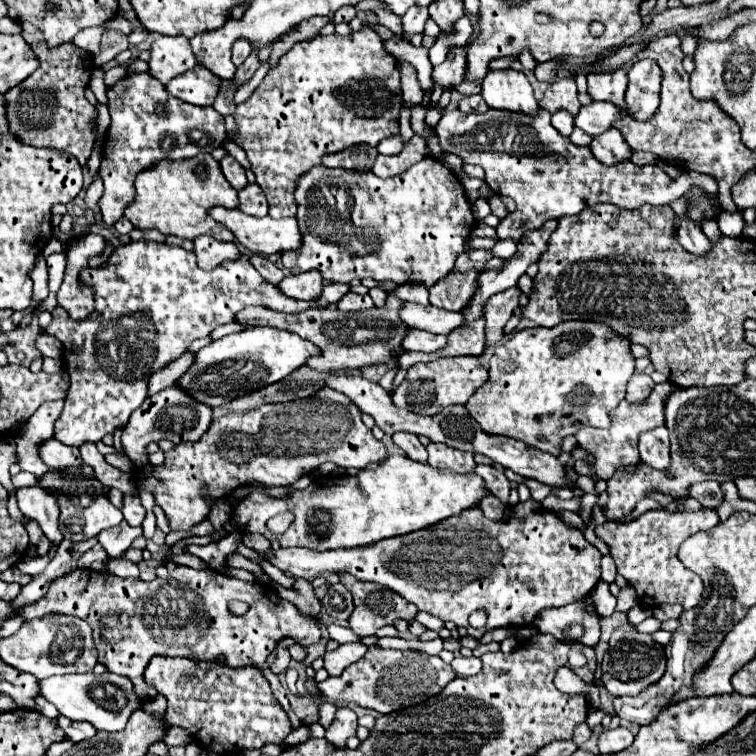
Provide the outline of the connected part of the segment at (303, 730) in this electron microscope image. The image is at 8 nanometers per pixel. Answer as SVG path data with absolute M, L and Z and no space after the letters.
M303 725L303 727L299 727L297 731L293 731L293 733L285 739L285 745L293 747L293 745L299 745L299 743L305 743L307 739L309 739L309 729Z

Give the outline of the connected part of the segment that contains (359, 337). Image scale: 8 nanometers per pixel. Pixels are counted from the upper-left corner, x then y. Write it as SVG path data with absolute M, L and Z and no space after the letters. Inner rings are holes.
M387 297L387 305L383 309L369 309L365 313L343 313L337 309L309 309L301 311L297 315L285 315L277 313L269 307L247 307L237 315L235 323L243 327L275 327L275 329L287 329L297 333L299 337L311 341L315 347L321 347L321 355L315 355L305 363L309 369L315 371L343 371L343 369L353 369L353 367L363 367L363 365L375 365L391 359L395 351L401 349L401 341L405 337L407 325L401 323L397 317L399 307L403 301L395 297Z

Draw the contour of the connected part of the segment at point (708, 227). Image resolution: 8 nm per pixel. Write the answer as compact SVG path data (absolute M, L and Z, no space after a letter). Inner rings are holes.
M703 217L703 219L701 219L701 229L703 229L703 233L705 233L707 237L711 237L711 239L715 239L715 237L721 235L721 231L719 231L715 219L707 219L707 217Z

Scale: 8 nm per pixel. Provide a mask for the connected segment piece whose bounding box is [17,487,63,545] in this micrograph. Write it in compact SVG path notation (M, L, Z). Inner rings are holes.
M19 487L17 489L17 504L20 511L30 519L35 519L47 539L55 545L61 543L63 535L59 533L59 505L53 495L47 495L39 487Z

